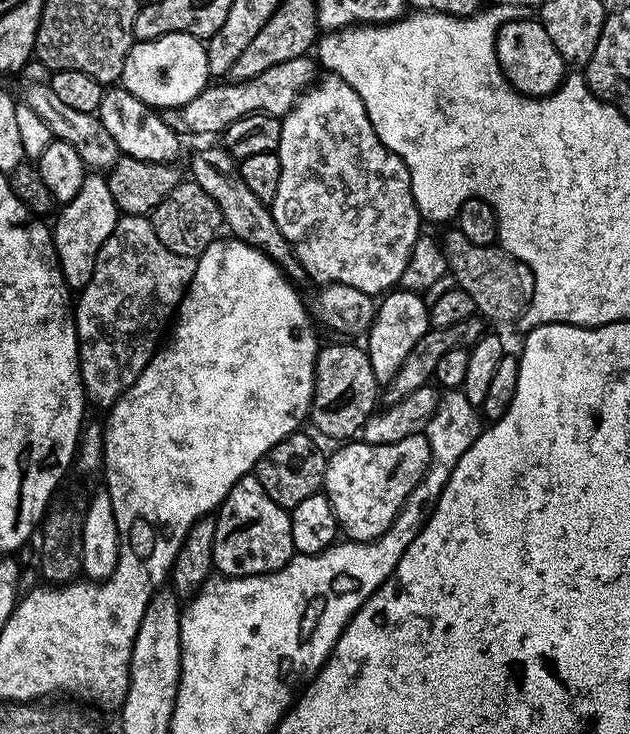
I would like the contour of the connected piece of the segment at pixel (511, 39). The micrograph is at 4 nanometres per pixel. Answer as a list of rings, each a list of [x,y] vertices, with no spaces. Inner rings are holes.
[[[532,18],[532,20],[508,20],[505,24],[503,21],[496,33],[496,57],[501,70],[504,71],[504,75],[508,78],[508,83],[516,91],[521,92],[523,96],[533,98],[548,96],[560,87],[566,75],[566,65],[562,54],[558,54],[558,50],[554,50],[554,42],[550,42],[546,30],[540,25],[539,19],[536,18]]]

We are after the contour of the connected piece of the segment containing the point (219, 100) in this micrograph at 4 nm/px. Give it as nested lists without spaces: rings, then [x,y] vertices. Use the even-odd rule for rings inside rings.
[[[311,55],[290,58],[290,62],[270,66],[270,70],[258,74],[258,78],[209,83],[208,87],[202,89],[190,102],[186,102],[180,108],[165,108],[162,115],[166,126],[170,126],[177,134],[197,132],[200,136],[206,135],[207,132],[223,133],[224,129],[238,122],[238,118],[255,112],[265,112],[283,118],[292,111],[300,97],[316,83],[316,68],[318,69],[317,61]]]

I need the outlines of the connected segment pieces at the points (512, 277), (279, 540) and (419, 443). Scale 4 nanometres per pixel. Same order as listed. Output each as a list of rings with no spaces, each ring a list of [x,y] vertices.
[[[451,231],[442,236],[442,251],[450,276],[456,279],[453,280],[455,287],[466,290],[474,298],[476,311],[485,321],[519,321],[532,301],[532,271],[499,246],[474,246],[466,234]]]
[[[254,474],[243,476],[226,494],[218,511],[215,513],[216,529],[214,530],[214,558],[213,569],[221,576],[261,576],[276,572],[292,560],[292,517],[289,509],[278,506],[266,490],[262,490],[262,482]]]
[[[427,435],[402,438],[402,442],[393,444],[366,444],[363,442],[344,442],[333,456],[327,457],[328,465],[324,471],[323,491],[332,504],[336,515],[337,525],[342,529],[349,541],[367,542],[376,540],[396,520],[400,507],[406,502],[406,498],[414,490],[414,486],[420,484],[428,463],[432,461],[432,451]]]

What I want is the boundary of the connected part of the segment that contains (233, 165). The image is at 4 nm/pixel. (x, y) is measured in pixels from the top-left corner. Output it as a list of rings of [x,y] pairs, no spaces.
[[[217,146],[217,148],[204,148],[201,152],[194,153],[192,156],[192,174],[190,176],[217,203],[218,208],[221,210],[223,227],[227,231],[232,231],[229,233],[235,239],[254,246],[259,252],[265,252],[275,264],[280,265],[289,277],[297,278],[296,276],[303,277],[305,275],[304,268],[296,260],[290,242],[286,242],[286,234],[282,234],[278,230],[278,222],[274,222],[271,207],[264,204],[262,198],[257,198],[246,187],[246,182],[242,182],[242,174],[237,161],[230,153],[220,146]]]

